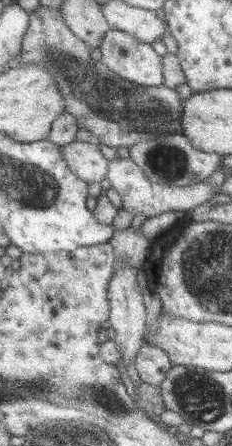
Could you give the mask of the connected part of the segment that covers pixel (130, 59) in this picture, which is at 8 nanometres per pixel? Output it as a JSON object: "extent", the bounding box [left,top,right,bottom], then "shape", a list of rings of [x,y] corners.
{"extent":[99,28,165,87],"shape":[[[112,28],[104,36],[102,45],[99,47],[103,52],[102,61],[106,68],[110,68],[120,77],[137,83],[138,85],[160,87],[165,85],[165,69],[163,57],[154,51],[150,43],[140,41],[131,33]]]}

